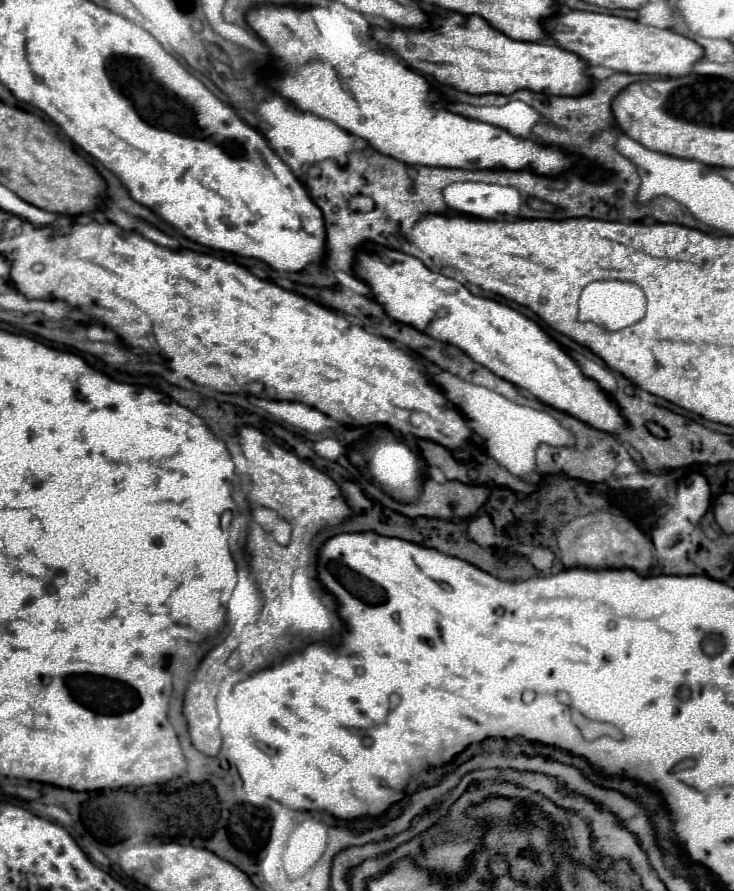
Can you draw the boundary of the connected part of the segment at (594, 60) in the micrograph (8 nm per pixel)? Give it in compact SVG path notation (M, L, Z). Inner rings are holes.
M565 10L546 19L544 29L560 47L580 55L588 65L602 65L622 73L678 77L692 73L692 67L704 57L704 49L684 35L613 14Z

